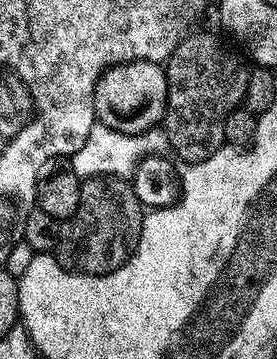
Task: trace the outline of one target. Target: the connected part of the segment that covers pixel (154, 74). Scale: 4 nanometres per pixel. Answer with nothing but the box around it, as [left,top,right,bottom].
[92,60,166,135]

